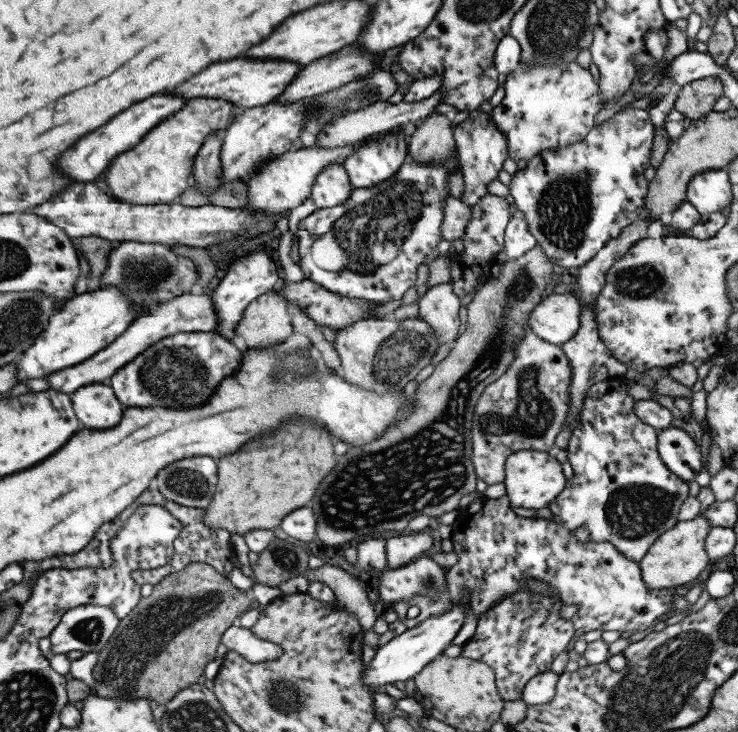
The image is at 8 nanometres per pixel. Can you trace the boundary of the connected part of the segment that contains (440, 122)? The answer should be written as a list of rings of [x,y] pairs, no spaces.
[[[435,112],[415,126],[408,142],[408,160],[417,163],[443,161],[448,157],[456,160],[456,141],[452,135],[451,115]]]

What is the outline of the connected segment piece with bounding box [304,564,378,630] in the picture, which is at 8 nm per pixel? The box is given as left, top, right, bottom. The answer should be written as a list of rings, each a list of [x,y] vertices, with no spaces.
[[[334,564],[323,565],[318,570],[308,568],[304,575],[309,582],[319,580],[330,586],[336,595],[337,604],[356,616],[362,629],[370,630],[374,626],[378,616],[374,613],[373,602],[368,599],[366,585],[354,575],[334,567]]]

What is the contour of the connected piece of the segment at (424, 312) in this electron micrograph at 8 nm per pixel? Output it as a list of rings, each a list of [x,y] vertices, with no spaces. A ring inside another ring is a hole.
[[[443,283],[428,288],[417,301],[419,318],[432,327],[439,344],[452,345],[457,339],[460,330],[458,310],[462,304],[458,298],[451,284]]]

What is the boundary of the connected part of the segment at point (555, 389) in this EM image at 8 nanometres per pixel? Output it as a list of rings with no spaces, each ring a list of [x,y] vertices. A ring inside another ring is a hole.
[[[526,329],[515,346],[514,360],[509,364],[509,368],[501,377],[488,384],[478,402],[475,402],[471,428],[472,462],[478,479],[487,485],[504,483],[505,462],[510,454],[519,450],[549,451],[554,443],[559,442],[560,432],[565,426],[570,410],[571,380],[573,380],[572,369],[562,347],[542,340],[533,333],[532,329]]]

